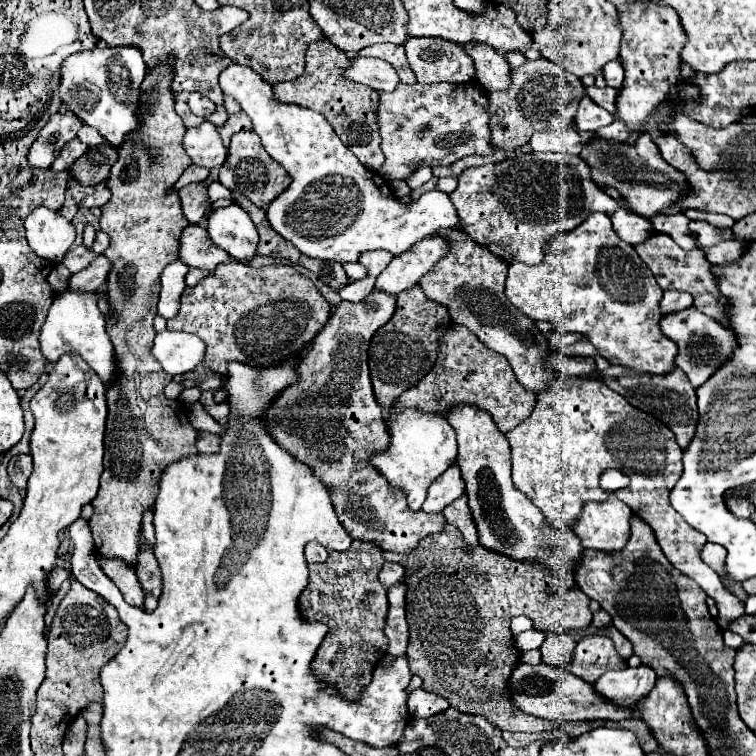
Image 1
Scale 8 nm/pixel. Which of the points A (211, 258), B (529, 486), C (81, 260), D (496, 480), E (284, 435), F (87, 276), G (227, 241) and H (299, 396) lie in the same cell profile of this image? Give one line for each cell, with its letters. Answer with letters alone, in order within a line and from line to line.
A
B
C
D
E H
F
G

